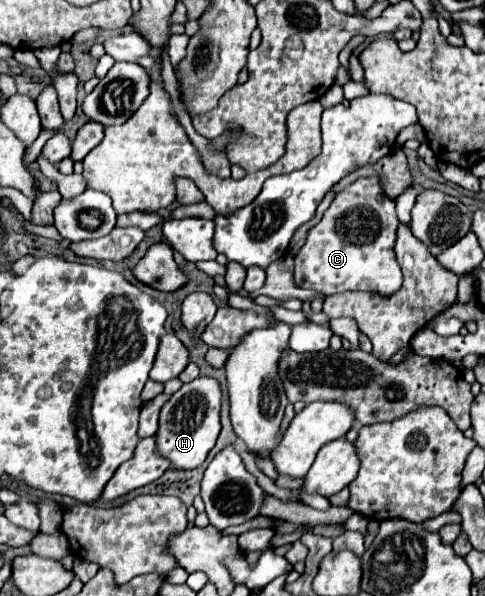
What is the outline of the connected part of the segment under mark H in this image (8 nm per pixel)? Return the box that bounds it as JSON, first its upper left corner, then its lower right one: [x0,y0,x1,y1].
[157,377,221,469]

